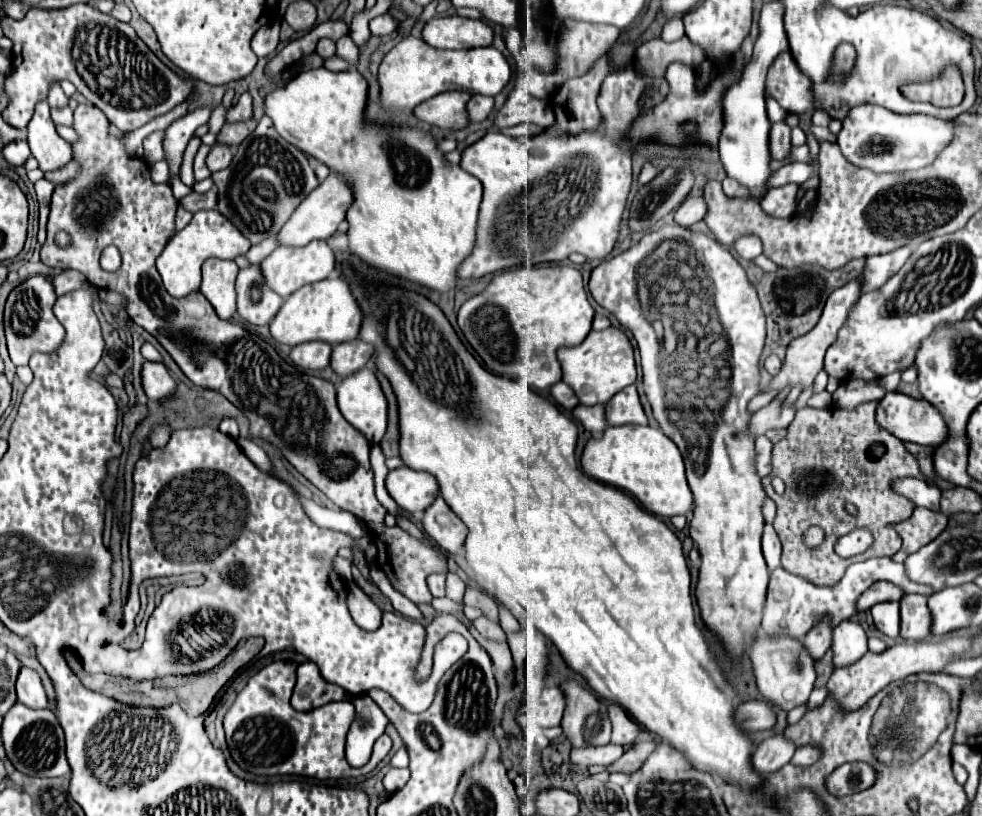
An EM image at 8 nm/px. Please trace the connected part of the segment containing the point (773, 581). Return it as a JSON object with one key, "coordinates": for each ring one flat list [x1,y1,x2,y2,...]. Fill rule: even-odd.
{"coordinates":[[888,557,880,559,868,559,862,563,854,563,846,569,846,575,840,579,836,587,816,587,812,583,806,583,804,579,798,579,796,575,790,575,788,571,776,569,770,573,770,585,768,585,768,599,764,607,764,619,762,619,762,631,766,637,782,637,788,635,792,639,802,639,814,625,820,623,822,617,830,619,830,625,836,627,838,623,850,619,856,615,856,599,866,591,872,583,888,579,890,583,898,585,906,593,924,593,930,595,930,587,918,587,916,583,910,583,904,575,904,565,890,561]]}

